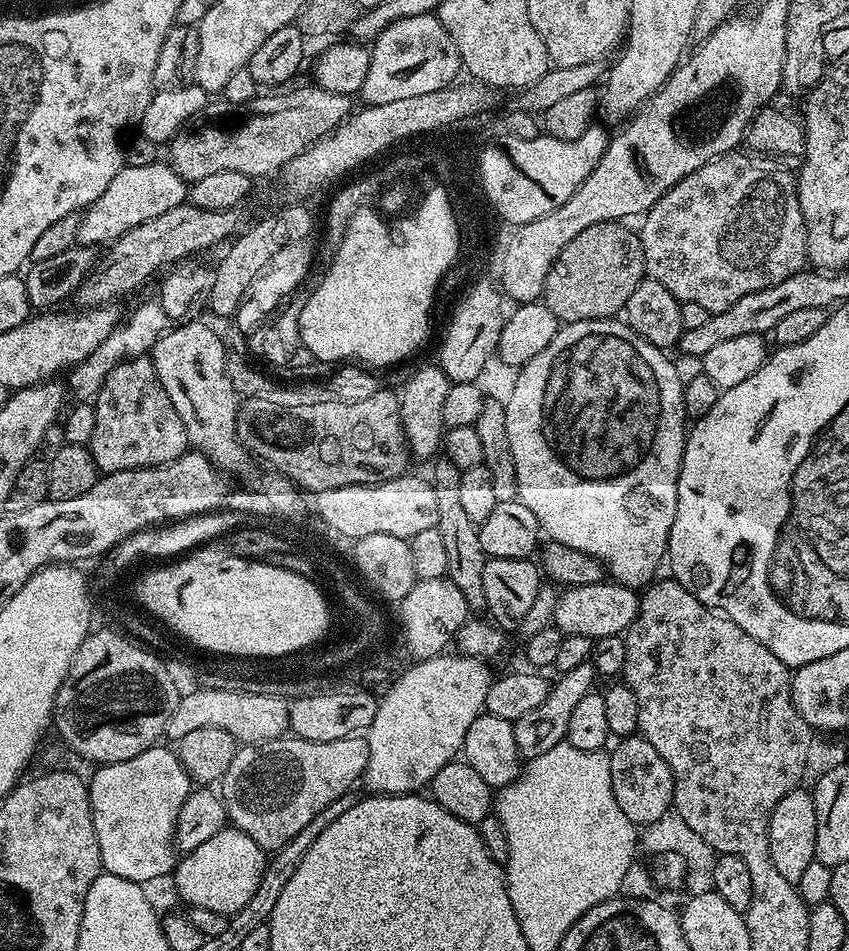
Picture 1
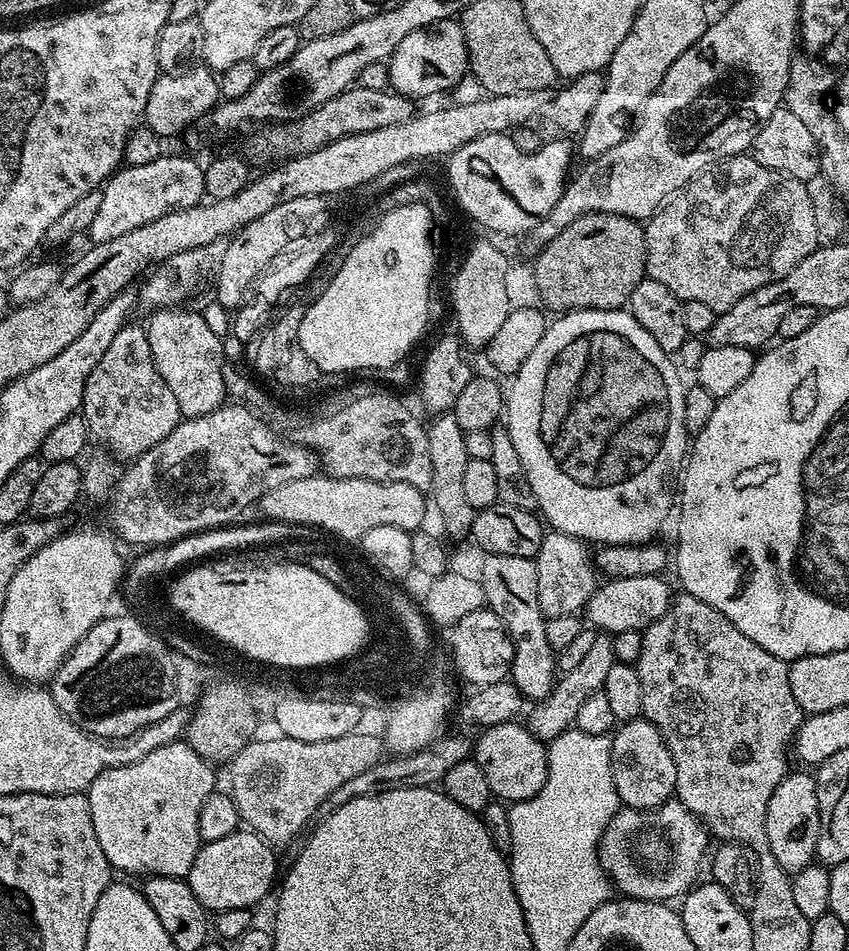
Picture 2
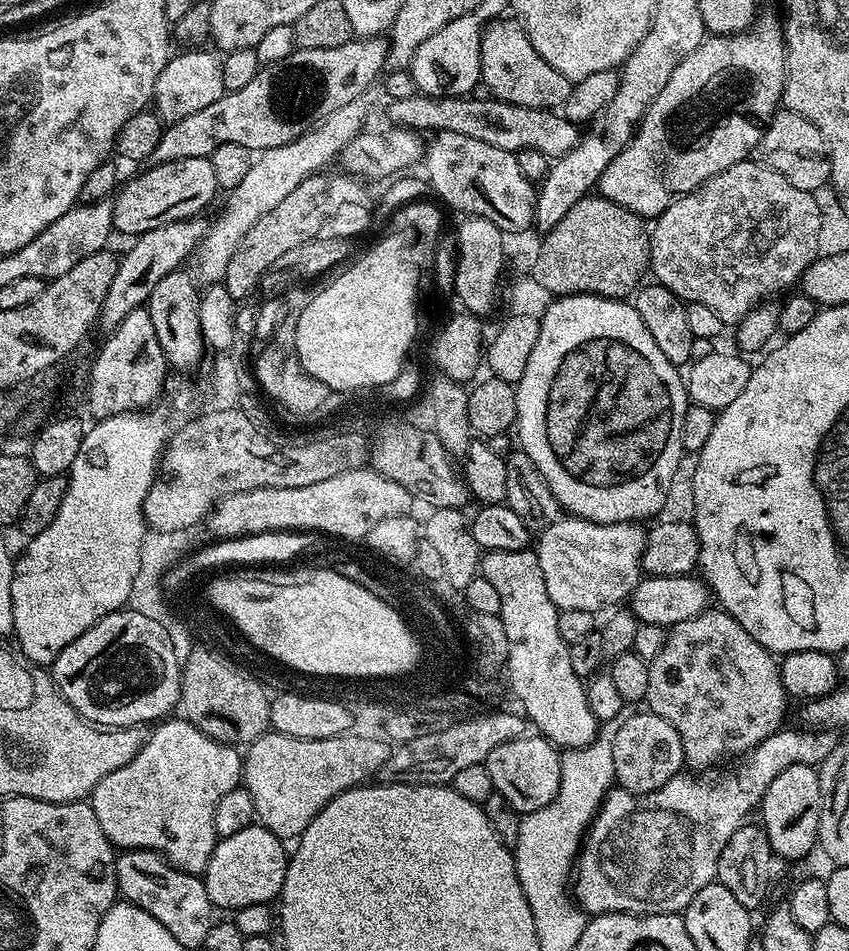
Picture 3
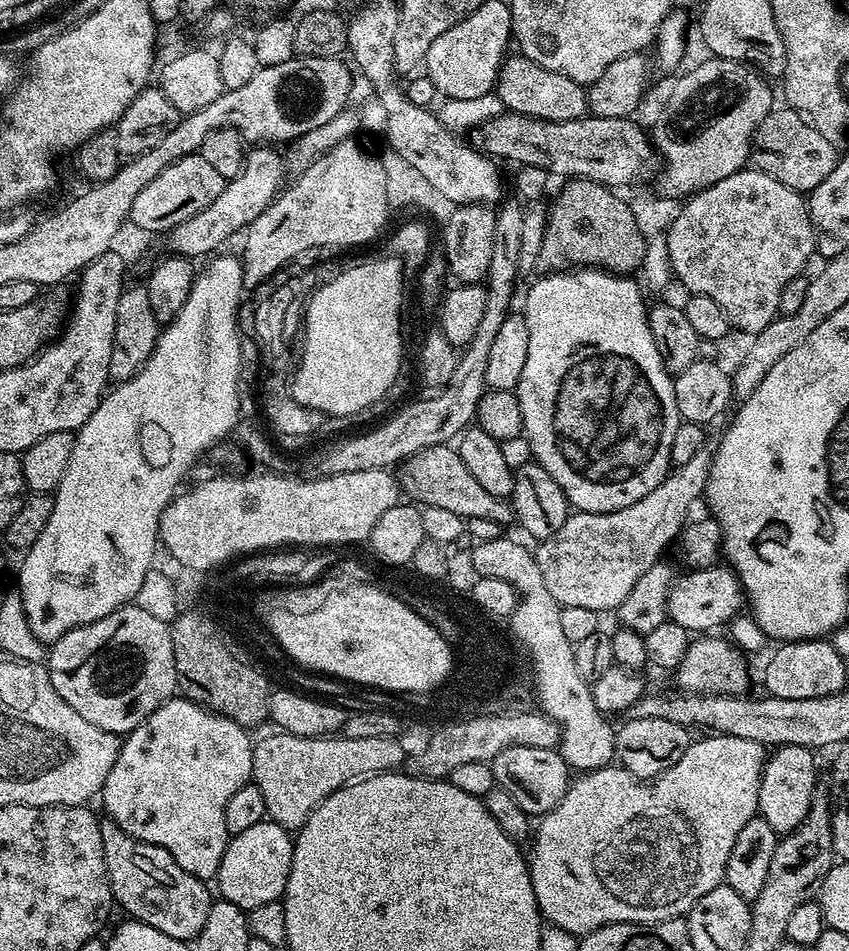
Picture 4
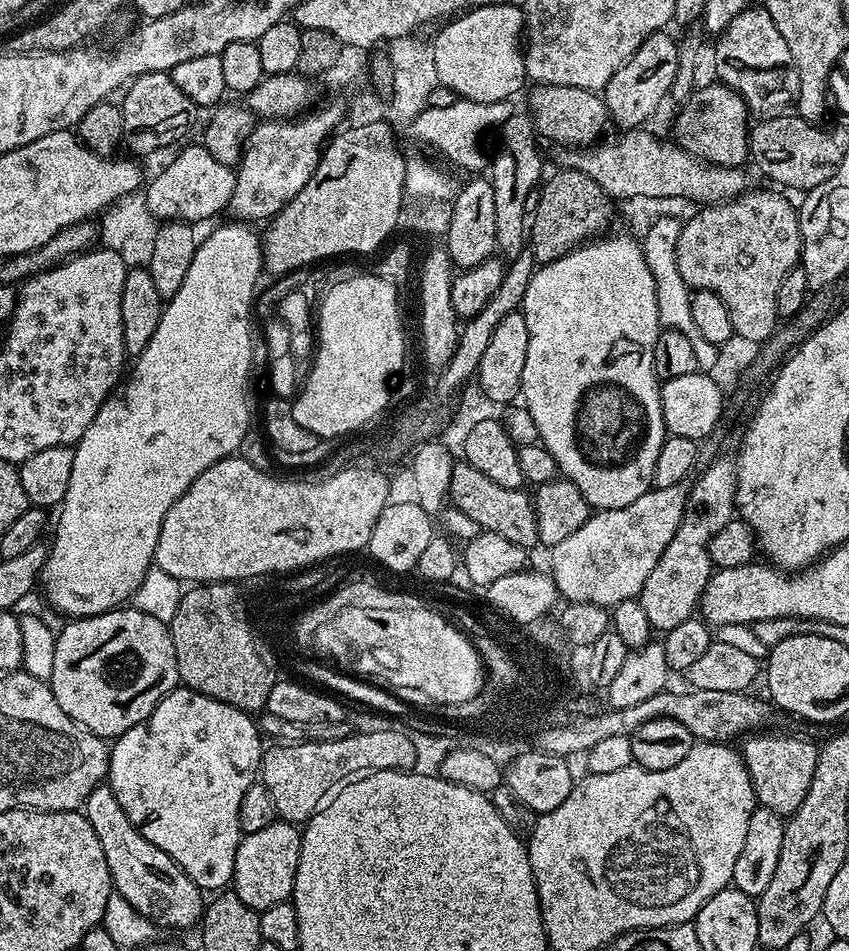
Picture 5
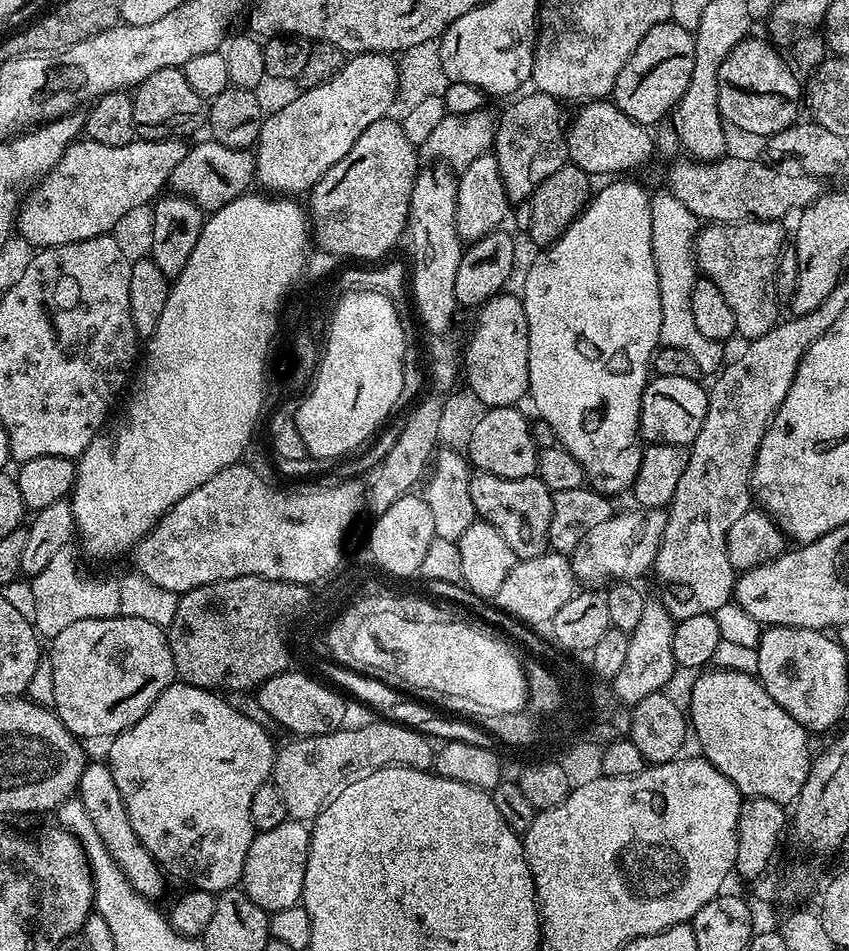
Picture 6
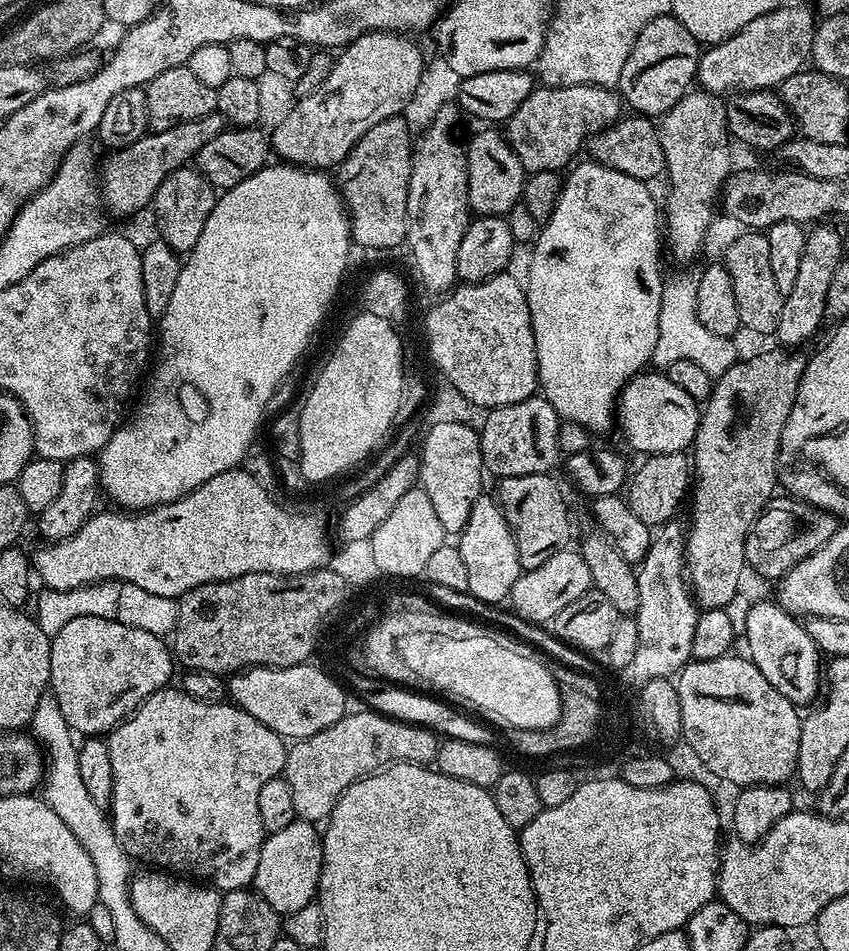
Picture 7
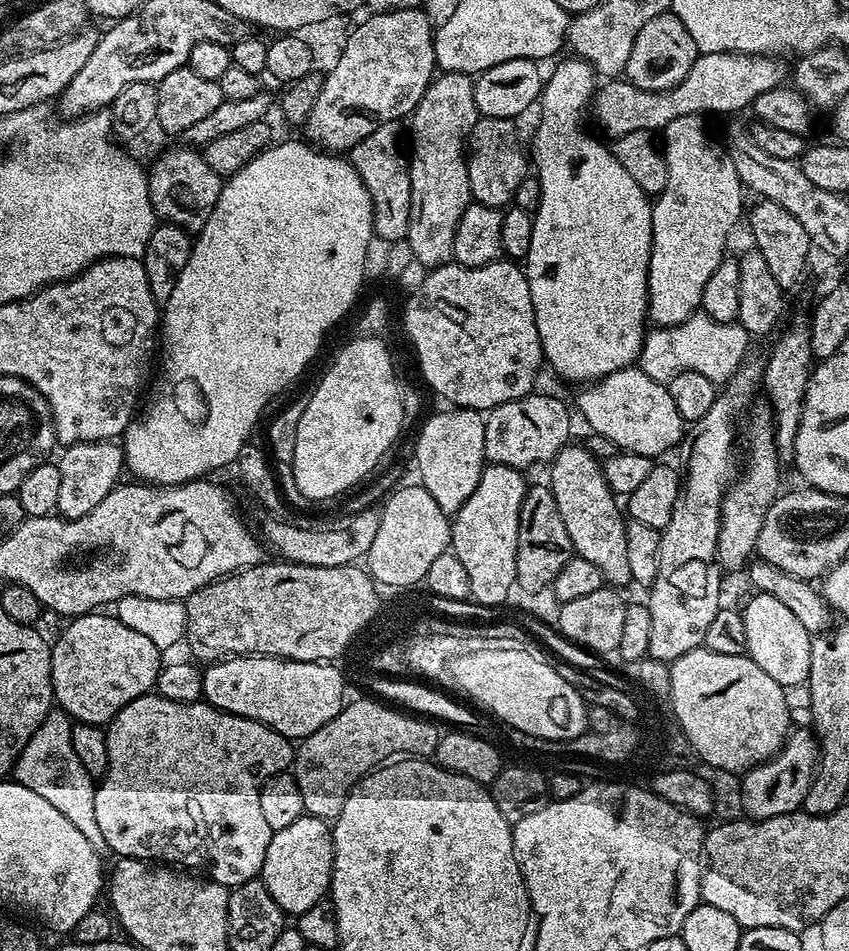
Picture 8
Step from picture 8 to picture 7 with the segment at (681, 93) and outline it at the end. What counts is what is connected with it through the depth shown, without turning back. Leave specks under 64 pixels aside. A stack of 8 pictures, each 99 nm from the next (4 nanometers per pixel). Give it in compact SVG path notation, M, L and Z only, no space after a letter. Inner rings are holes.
M781 3L779 8L754 18L754 22L721 44L705 47L696 68L699 87L705 92L725 94L737 90L772 90L786 82L790 74L801 71L809 63L812 55L818 16L809 8L804 4ZM575 84L565 88L536 86L506 121L508 145L522 162L525 173L560 172L573 163L572 155L579 148L581 151L592 137L621 119L620 108L621 97L603 84Z

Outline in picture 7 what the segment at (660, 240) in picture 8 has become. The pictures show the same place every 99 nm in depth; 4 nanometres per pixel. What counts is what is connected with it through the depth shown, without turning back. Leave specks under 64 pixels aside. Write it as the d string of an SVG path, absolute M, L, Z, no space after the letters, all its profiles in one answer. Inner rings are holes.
M689 90L659 121L664 166L668 176L668 216L666 212L666 248L680 260L692 260L700 252L708 227L712 224L712 203L722 196L724 183L734 171L732 148L728 145L728 108L719 95L703 90Z

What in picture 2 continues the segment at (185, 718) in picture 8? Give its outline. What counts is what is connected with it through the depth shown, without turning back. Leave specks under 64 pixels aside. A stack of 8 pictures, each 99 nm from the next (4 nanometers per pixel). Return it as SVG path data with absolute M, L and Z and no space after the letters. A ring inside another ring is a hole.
M186 742L167 744L154 754L146 754L130 766L108 768L86 793L90 802L90 818L94 818L94 834L98 834L98 846L111 862L117 873L133 872L139 878L149 876L187 877L190 866L202 843L200 838L200 815L202 806L217 791L217 769L198 755Z

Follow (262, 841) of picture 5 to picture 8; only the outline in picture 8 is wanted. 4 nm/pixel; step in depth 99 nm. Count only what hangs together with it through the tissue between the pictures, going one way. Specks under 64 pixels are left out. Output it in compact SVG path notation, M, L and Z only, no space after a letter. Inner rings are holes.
M305 814L298 822L290 822L290 826L282 826L282 830L272 833L259 879L263 880L266 890L270 890L270 898L278 902L281 910L295 918L329 895L333 866L334 842L329 821Z

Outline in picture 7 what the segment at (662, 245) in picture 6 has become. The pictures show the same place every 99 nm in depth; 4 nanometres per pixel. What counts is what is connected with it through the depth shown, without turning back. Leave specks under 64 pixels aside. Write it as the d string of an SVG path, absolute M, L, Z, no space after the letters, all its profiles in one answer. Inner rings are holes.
M680 272L677 276L669 275L665 279L658 314L658 346L654 346L652 355L652 364L657 369L666 370L674 362L685 360L702 366L702 370L714 378L721 376L737 362L736 342L733 337L713 334L711 330L706 330L706 326L702 326L702 322L698 322L693 273Z

